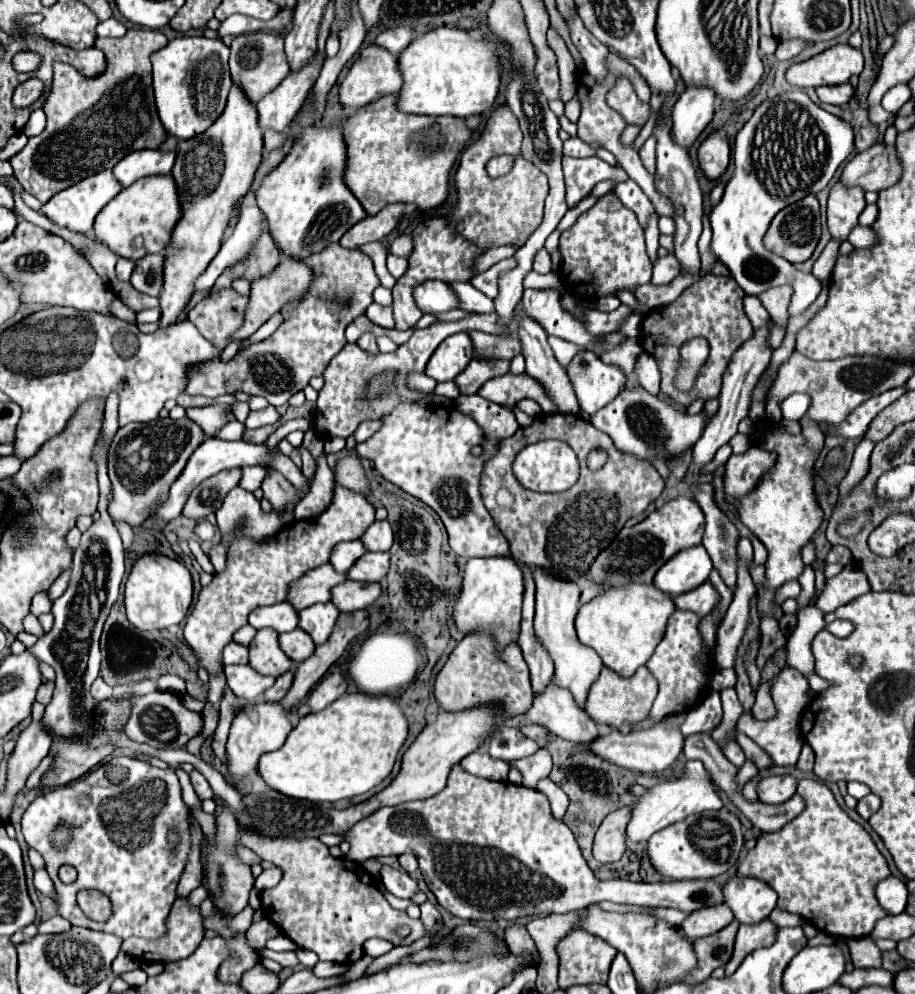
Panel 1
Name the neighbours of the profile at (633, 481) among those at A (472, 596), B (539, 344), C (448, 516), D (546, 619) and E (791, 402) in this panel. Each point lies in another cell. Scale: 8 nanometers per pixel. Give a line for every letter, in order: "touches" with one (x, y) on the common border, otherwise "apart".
A: touches (513, 559)
B: touches (567, 414)
C: touches (485, 504)
D: touches (555, 577)
E: apart

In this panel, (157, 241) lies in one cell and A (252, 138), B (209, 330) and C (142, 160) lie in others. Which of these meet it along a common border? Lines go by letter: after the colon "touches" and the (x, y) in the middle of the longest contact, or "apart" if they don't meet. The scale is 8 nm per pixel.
A: touches (181, 209)
B: apart
C: touches (146, 176)

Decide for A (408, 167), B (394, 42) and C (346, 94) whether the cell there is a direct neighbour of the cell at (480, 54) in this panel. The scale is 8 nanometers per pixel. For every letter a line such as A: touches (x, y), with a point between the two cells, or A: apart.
A: touches (425, 114)
B: touches (409, 44)
C: touches (401, 74)

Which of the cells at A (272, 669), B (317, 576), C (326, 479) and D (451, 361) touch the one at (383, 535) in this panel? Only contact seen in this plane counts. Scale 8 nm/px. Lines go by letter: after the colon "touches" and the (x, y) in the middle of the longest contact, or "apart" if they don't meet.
A: apart
B: apart
C: apart
D: apart

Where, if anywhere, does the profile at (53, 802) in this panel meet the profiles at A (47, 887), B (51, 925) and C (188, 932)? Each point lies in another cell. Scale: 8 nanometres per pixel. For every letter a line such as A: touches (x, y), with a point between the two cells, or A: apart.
A: touches (51, 881)
B: touches (64, 918)
C: touches (161, 936)

